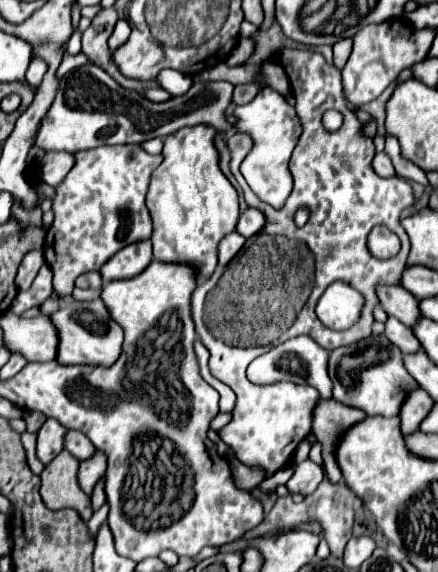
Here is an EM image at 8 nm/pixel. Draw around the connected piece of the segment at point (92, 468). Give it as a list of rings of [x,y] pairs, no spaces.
[[[97,451],[97,455],[93,455],[93,459],[87,459],[85,463],[79,463],[79,485],[85,493],[91,495],[97,479],[105,473],[105,455],[101,451]]]

